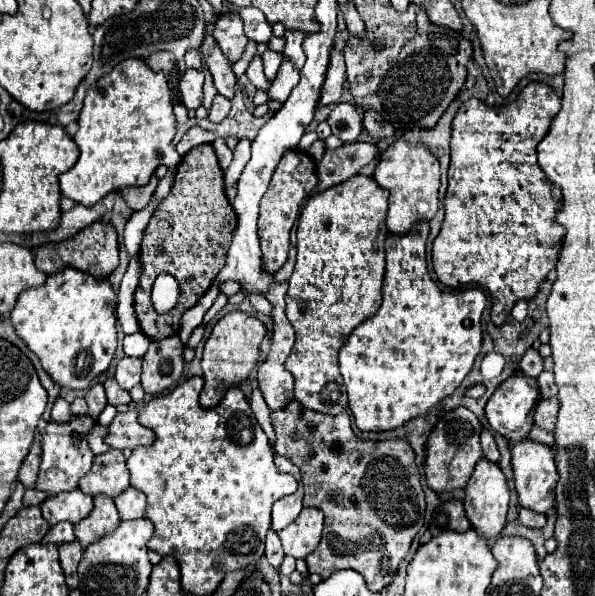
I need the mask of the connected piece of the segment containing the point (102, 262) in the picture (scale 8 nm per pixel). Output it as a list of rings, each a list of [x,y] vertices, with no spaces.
[[[96,221],[76,233],[72,239],[60,241],[60,243],[44,243],[36,249],[36,267],[44,271],[46,275],[56,273],[64,267],[74,267],[84,273],[90,273],[92,277],[106,279],[116,267],[118,267],[118,233],[108,221]]]

